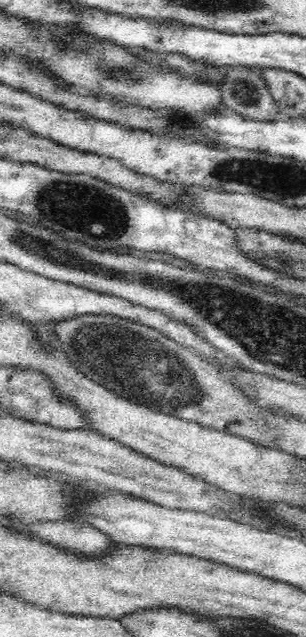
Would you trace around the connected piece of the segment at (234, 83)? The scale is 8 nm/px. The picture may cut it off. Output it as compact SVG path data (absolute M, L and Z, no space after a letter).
M235 67L226 75L220 91L225 107L241 117L269 122L281 118L280 107L271 97L261 72Z

